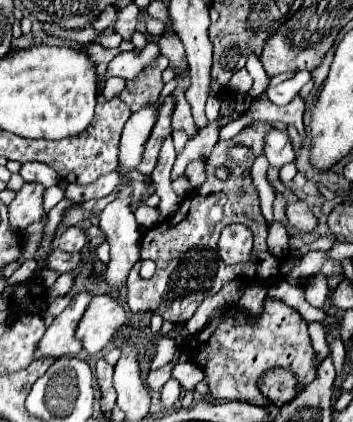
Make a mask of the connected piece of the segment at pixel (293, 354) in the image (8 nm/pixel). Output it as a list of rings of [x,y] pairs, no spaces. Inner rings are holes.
[[[266,298],[262,316],[252,318],[236,318],[232,316],[236,308],[226,308],[216,314],[212,322],[200,330],[186,344],[186,352],[190,358],[204,368],[204,380],[210,386],[208,396],[212,402],[248,402],[256,406],[268,406],[268,398],[256,388],[258,376],[272,370],[274,366],[290,368],[298,378],[302,378],[302,388],[314,380],[316,366],[312,362],[314,348],[308,338],[308,324],[284,302]],[[204,352],[204,366],[202,366]]]

